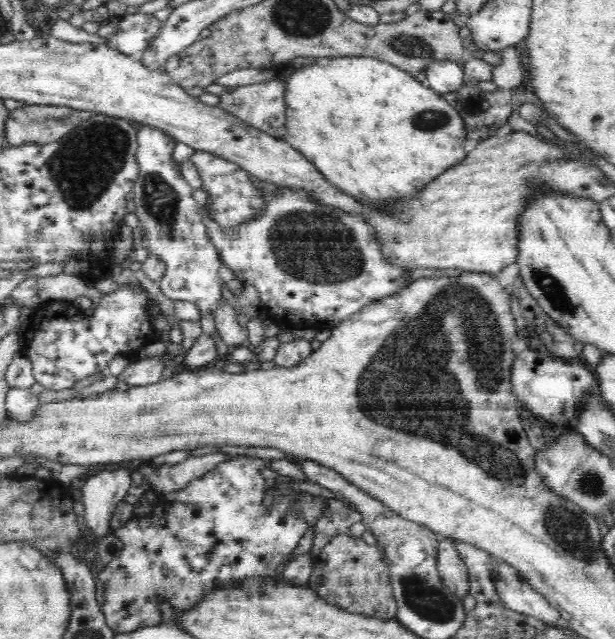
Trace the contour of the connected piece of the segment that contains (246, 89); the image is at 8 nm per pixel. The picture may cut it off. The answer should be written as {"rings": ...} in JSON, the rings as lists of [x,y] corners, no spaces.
{"rings":[[[275,77],[261,83],[232,87],[220,95],[220,101],[216,106],[237,116],[243,123],[267,132],[267,135],[285,139],[287,135],[285,84],[286,82]]]}

